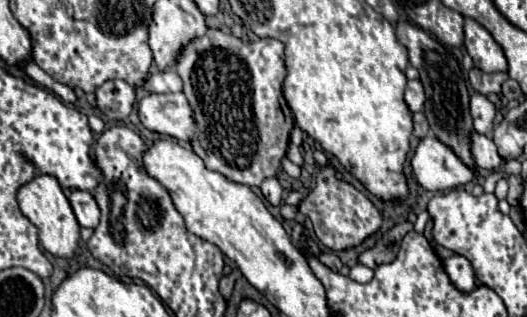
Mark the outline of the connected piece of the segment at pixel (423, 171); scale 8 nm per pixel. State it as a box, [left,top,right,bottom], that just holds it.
[411,136,475,192]

